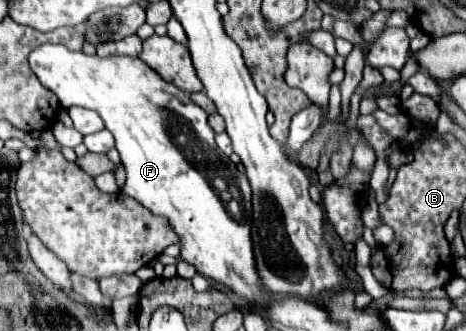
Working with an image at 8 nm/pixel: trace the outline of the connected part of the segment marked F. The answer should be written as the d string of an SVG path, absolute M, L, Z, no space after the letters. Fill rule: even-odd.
M44 43L28 55L28 63L32 73L38 75L40 83L58 97L64 109L78 105L100 113L106 129L116 139L116 149L128 175L120 191L142 203L152 213L162 215L170 221L182 243L180 259L192 263L200 275L216 279L222 285L230 287L246 303L262 305L264 289L254 267L254 253L250 241L250 185L246 175L242 175L236 165L218 149L214 141L214 131L206 121L206 111L194 105L186 91L162 81L162 77L158 77L158 73L154 73L138 57L100 57L88 55L84 51L72 51L60 43Z

